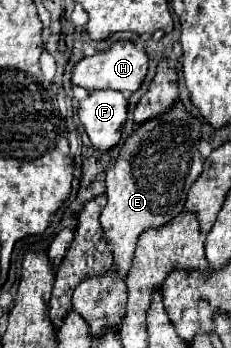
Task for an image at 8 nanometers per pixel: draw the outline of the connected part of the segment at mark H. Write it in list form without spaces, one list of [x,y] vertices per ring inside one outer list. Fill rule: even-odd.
[[[117,42],[105,52],[97,52],[95,56],[83,58],[73,70],[73,84],[81,86],[89,92],[95,90],[117,90],[117,92],[137,92],[141,82],[145,80],[149,70],[149,58],[143,50],[139,50],[133,42]]]

